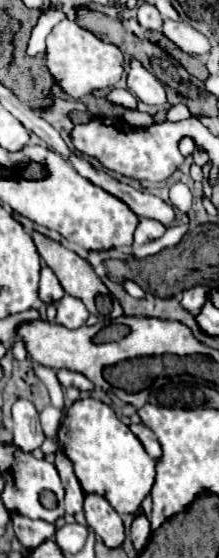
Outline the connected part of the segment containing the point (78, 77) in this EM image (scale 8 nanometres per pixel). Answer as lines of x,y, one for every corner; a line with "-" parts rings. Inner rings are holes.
62,20
52,28
46,38
46,50
46,64
50,74
72,98
82,98
84,94
90,94
94,90
114,88
124,72
120,48
114,44
104,44
92,32
84,30
72,20

